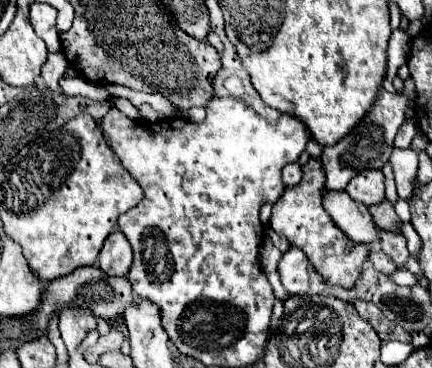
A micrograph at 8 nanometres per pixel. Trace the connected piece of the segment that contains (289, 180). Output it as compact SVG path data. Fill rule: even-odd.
M290 163L282 169L282 179L284 179L284 185L286 187L292 187L296 185L300 179L302 179L302 165L300 163Z

